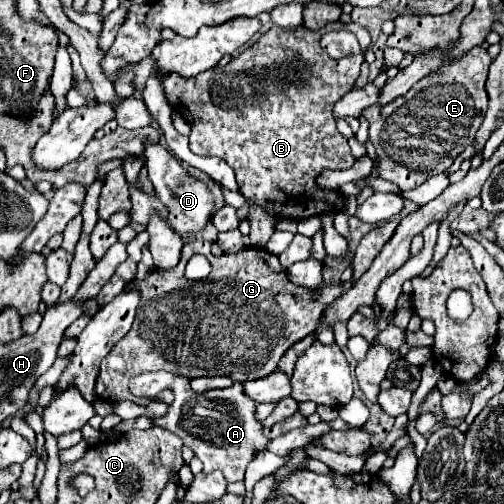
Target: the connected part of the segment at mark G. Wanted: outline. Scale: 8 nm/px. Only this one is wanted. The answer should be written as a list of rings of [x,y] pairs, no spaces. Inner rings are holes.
[[[388,220],[360,240],[352,259],[352,282],[336,282],[332,286],[322,284],[318,290],[294,286],[288,280],[286,270],[278,264],[278,258],[266,250],[248,248],[242,252],[226,252],[224,256],[216,258],[210,252],[210,242],[204,242],[204,240],[186,242],[182,250],[182,258],[176,268],[172,270],[156,268],[142,282],[134,282],[134,288],[140,292],[142,302],[138,306],[138,314],[134,318],[130,332],[110,350],[110,354],[100,364],[100,374],[96,378],[98,398],[108,402],[118,402],[118,400],[134,402],[136,396],[130,396],[128,380],[136,374],[154,372],[154,370],[168,370],[172,374],[182,374],[186,378],[228,376],[234,382],[246,382],[246,380],[268,376],[270,372],[276,370],[278,360],[294,342],[314,332],[314,326],[318,318],[324,314],[326,306],[334,302],[340,294],[344,294],[348,288],[352,288],[354,282],[370,268],[374,258],[390,240],[390,234],[394,234],[396,226],[398,226],[398,220]],[[194,254],[204,254],[212,266],[210,274],[202,280],[188,280],[184,276],[184,266]]]

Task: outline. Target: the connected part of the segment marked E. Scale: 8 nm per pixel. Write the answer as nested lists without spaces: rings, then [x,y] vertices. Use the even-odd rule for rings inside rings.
[[[482,48],[468,50],[462,58],[442,64],[438,72],[418,80],[408,94],[396,98],[384,108],[370,106],[362,114],[370,122],[370,142],[378,152],[380,178],[410,190],[430,176],[442,174],[472,144],[488,106],[486,78],[490,54]]]

